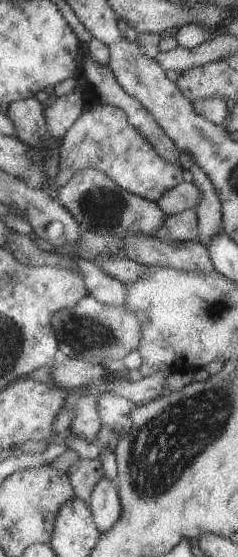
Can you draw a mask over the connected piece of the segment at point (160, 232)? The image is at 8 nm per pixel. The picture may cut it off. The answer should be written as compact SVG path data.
M188 209L166 217L165 223L151 235L169 243L198 240L199 216L197 209Z

